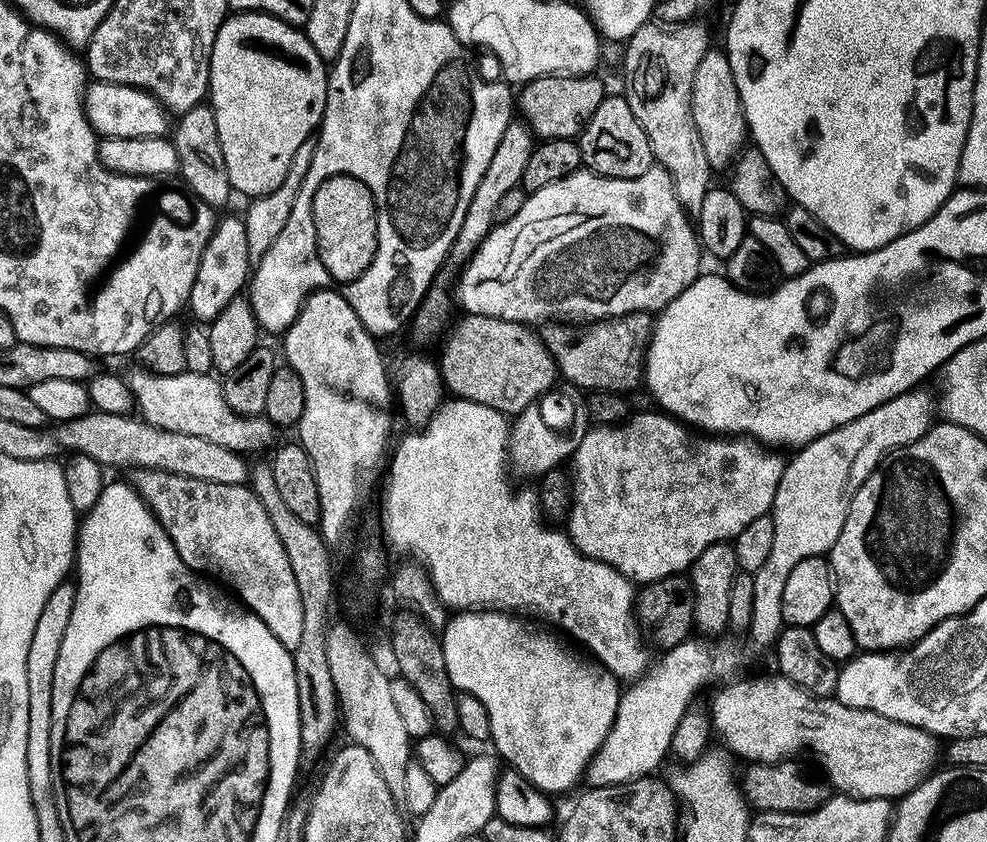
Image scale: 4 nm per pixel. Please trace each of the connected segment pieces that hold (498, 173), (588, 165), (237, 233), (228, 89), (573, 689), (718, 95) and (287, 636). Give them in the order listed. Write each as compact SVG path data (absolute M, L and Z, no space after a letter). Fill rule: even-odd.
M513 118L502 133L498 146L494 149L494 158L490 158L490 166L486 166L486 174L482 174L482 182L478 182L478 190L474 190L474 198L470 198L470 206L466 206L466 218L458 222L457 230L450 240L450 260L456 266L467 264L478 250L480 243L492 233L497 223L496 211L500 203L511 194L515 188L521 187L520 179L526 174L526 162L532 151L536 149L538 140L533 135L523 119Z
M605 95L604 101L598 110L594 110L590 122L580 133L578 143L584 159L583 167L600 176L629 180L646 174L646 170L654 164L650 138L642 122L634 118L634 110L623 95Z
M239 215L219 219L210 242L206 242L206 250L202 250L202 262L198 262L198 274L194 278L194 286L190 290L187 311L192 311L197 321L210 322L230 306L245 291L254 268L254 257L250 254L250 246L246 243L246 226Z
M236 12L225 19L214 38L208 96L214 110L214 118L218 122L218 142L222 146L222 158L226 158L226 174L232 183L233 193L240 195L241 192L242 195L248 196L247 198L255 198L270 194L270 190L278 190L278 186L282 186L282 178L286 178L286 170L290 170L290 162L298 151L298 146L313 139L314 133L324 121L329 71L329 65L320 57L318 50L310 46L307 36L297 25L289 24L287 20L281 20L279 16L272 16L268 12Z
M467 609L449 617L440 634L446 670L457 691L470 693L486 706L493 749L511 769L545 794L556 796L583 779L615 720L622 686L604 665L576 654L566 645L499 609Z
M709 47L708 53L698 64L692 91L692 113L694 124L698 126L698 136L702 138L702 150L706 150L706 158L713 162L735 161L749 143L750 131L738 92L738 82L734 80L734 70L730 70L730 58L723 47Z
M139 468L133 471L130 483L152 509L156 520L166 530L174 550L186 562L186 566L197 574L213 578L217 576L228 588L233 588L242 601L243 607L253 612L290 650L296 649L302 638L302 594L298 594L298 582L294 582L294 570L290 570L290 558L286 558L286 546L266 514L266 506L258 502L251 487L244 484L222 485L217 481L204 481L198 478L183 476L180 473L167 472L164 469Z

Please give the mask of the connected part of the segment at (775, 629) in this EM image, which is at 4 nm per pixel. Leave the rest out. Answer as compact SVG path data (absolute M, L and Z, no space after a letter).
M923 387L913 388L890 402L882 402L870 414L846 422L830 434L822 434L814 442L804 445L784 466L784 473L774 494L772 511L774 522L774 546L766 558L762 570L752 577L752 617L748 620L748 632L758 647L775 645L781 629L785 627L782 618L782 589L790 570L802 562L802 558L824 556L831 553L838 534L850 510L854 494L870 478L870 474L896 448L906 446L922 434L926 434L934 423L934 396L924 392Z

